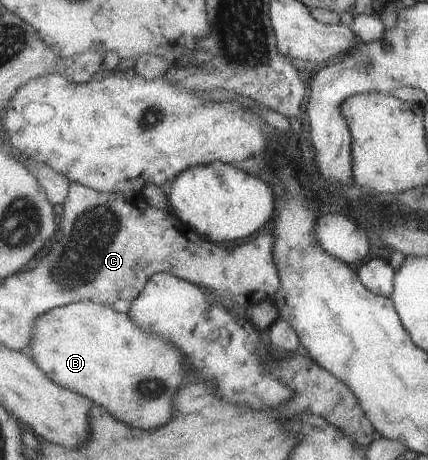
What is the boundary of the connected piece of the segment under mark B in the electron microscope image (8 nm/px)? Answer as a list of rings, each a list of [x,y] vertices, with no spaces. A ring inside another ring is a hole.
[[[93,302],[86,303],[71,303],[57,309],[50,310],[49,313],[43,313],[37,320],[37,325],[34,326],[34,341],[30,342],[26,353],[34,360],[34,363],[59,386],[65,387],[69,390],[75,391],[89,400],[93,401],[95,405],[106,408],[115,418],[119,418],[121,422],[127,422],[127,426],[135,426],[135,428],[153,428],[153,426],[165,426],[169,422],[169,418],[174,416],[174,398],[177,392],[182,388],[183,384],[188,384],[192,381],[195,375],[191,370],[195,370],[190,366],[189,359],[186,355],[169,340],[164,339],[162,335],[147,334],[143,332],[139,326],[133,324],[131,317],[126,314],[121,314],[112,307],[103,306],[102,304],[93,304]]]

